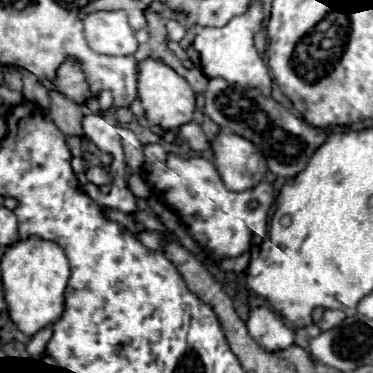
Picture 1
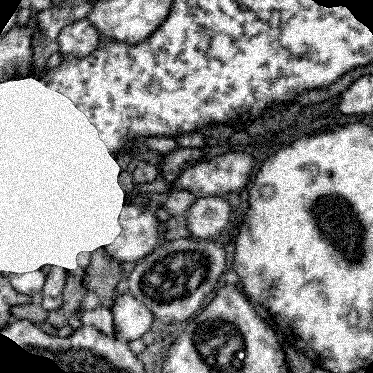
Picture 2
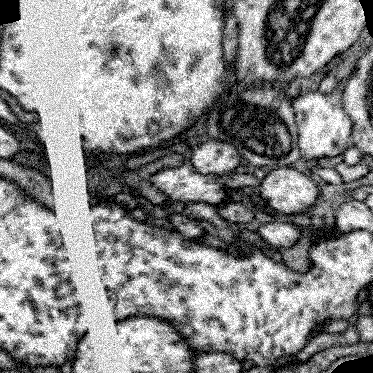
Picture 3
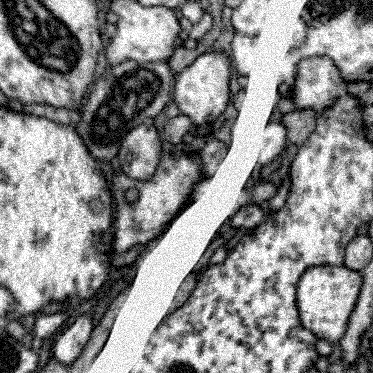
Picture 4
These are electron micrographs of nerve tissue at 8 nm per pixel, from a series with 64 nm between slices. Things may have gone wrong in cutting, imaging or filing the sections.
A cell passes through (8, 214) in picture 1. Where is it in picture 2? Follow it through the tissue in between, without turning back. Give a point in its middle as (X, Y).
(78, 38)

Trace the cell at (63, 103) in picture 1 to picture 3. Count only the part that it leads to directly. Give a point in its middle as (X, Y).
(297, 259)

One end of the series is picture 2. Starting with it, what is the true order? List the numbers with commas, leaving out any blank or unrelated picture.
2, 3, 4, 1

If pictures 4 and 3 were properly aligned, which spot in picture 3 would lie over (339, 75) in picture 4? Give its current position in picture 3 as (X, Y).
(369, 273)

